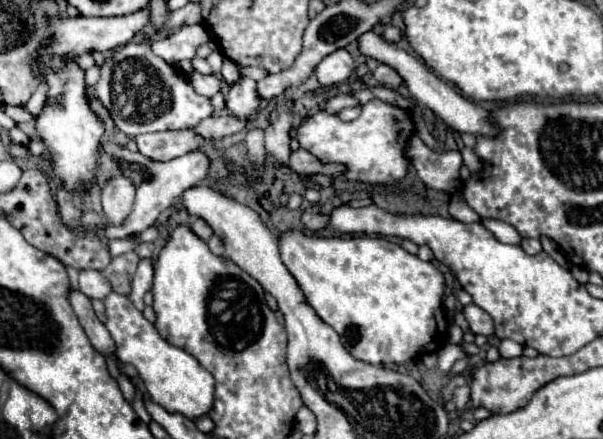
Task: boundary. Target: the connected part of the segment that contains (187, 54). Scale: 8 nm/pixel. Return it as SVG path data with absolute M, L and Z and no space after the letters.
M202 24L182 26L172 36L152 42L152 50L156 56L164 58L168 64L178 64L180 60L192 60L196 56L198 46L206 44L210 36L206 36L206 28Z

